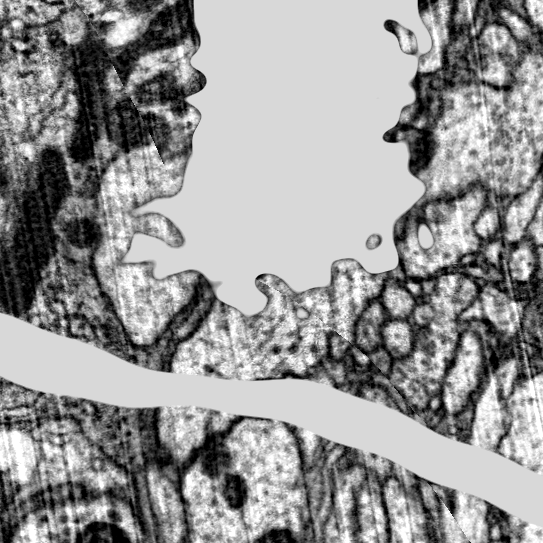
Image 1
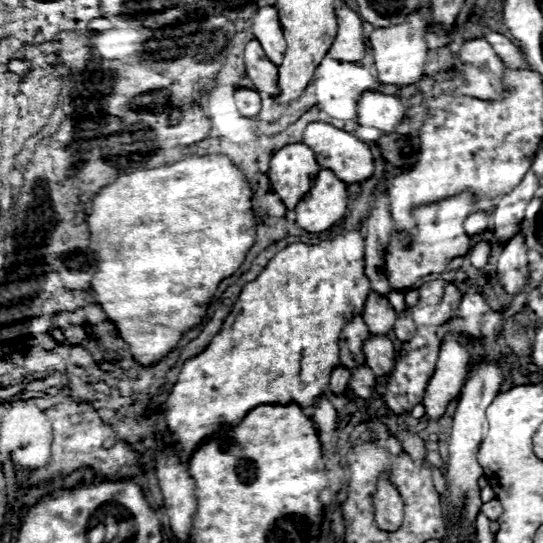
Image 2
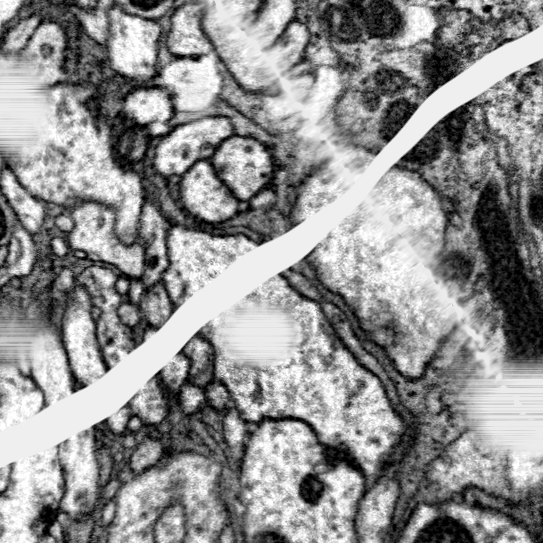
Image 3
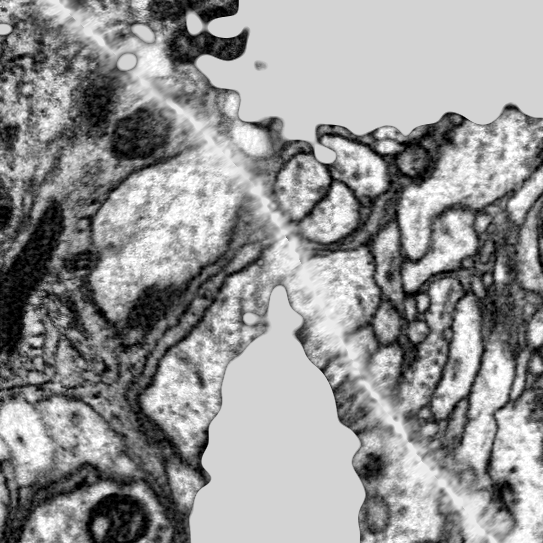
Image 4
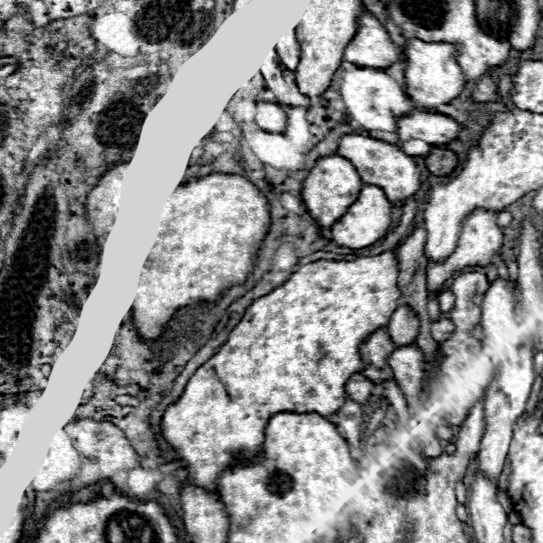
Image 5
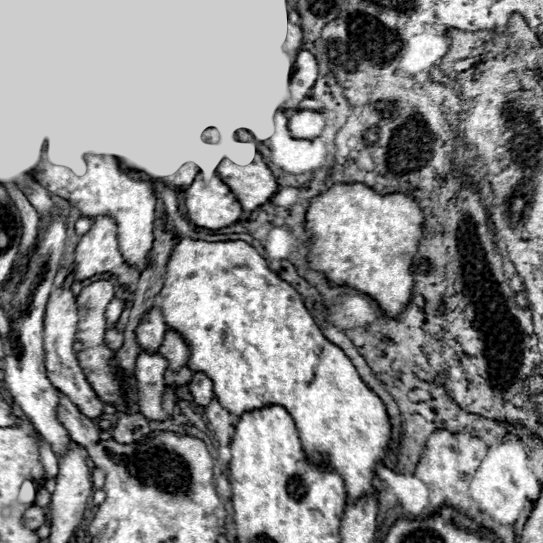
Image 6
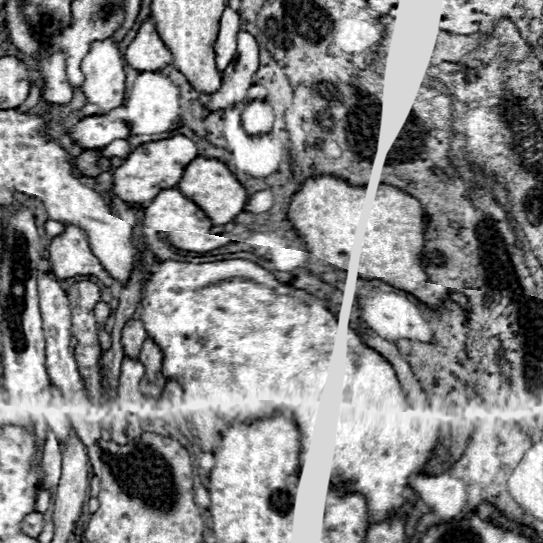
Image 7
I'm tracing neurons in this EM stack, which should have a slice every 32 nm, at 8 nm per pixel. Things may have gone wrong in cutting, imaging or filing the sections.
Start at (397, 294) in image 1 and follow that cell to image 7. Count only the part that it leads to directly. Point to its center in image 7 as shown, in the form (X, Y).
(134, 334)

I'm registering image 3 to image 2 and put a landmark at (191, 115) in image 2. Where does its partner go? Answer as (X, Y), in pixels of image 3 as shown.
(358, 96)

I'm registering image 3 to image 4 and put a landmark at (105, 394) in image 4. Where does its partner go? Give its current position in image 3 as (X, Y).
(443, 424)

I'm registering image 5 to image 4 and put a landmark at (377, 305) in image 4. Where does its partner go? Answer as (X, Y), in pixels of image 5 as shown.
(394, 306)

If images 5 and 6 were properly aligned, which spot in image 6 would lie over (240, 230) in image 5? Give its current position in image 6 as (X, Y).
(326, 229)

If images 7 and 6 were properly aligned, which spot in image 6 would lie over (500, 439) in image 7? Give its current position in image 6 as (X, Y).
(456, 448)

